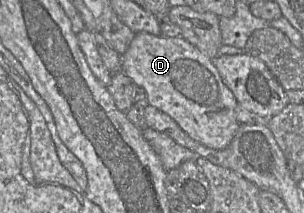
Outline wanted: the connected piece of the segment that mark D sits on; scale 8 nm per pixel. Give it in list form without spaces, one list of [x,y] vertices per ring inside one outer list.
[[[147,32],[135,33],[127,50],[121,55],[120,71],[128,76],[134,85],[145,90],[146,104],[169,115],[193,140],[215,150],[226,148],[232,141],[240,126],[235,115],[238,102],[223,83],[212,60],[183,37],[166,38]]]

